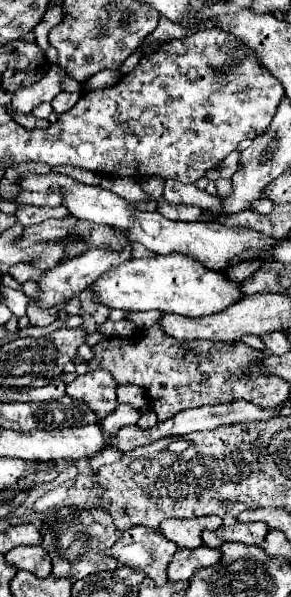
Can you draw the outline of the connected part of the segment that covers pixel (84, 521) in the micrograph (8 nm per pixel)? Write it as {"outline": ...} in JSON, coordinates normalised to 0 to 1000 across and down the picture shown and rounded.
{"outline":[[[196,851],[175,854],[148,874],[148,918],[168,925],[182,941],[182,965],[189,968],[237,968],[278,972],[306,961],[333,961],[354,955],[395,955],[402,941],[368,931],[368,918],[402,908],[402,884],[375,858],[347,851],[320,854],[258,854],[258,851]]]}

